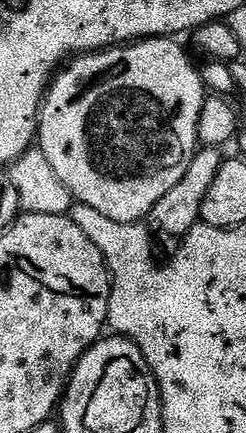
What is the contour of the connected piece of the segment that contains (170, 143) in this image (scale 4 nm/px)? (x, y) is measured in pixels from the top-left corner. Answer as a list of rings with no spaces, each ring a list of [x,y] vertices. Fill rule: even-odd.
[[[153,38],[129,42],[123,46],[106,48],[99,52],[81,54],[69,59],[53,75],[52,82],[44,94],[38,121],[38,148],[45,152],[47,161],[53,166],[58,178],[65,184],[73,201],[98,210],[98,214],[110,218],[110,222],[139,224],[147,221],[152,215],[154,206],[158,206],[158,202],[162,202],[162,198],[169,190],[178,186],[182,174],[186,174],[190,162],[196,157],[200,144],[198,122],[206,99],[206,89],[204,80],[200,77],[200,68],[197,65],[192,65],[191,58],[176,43],[177,41],[172,38]]]

